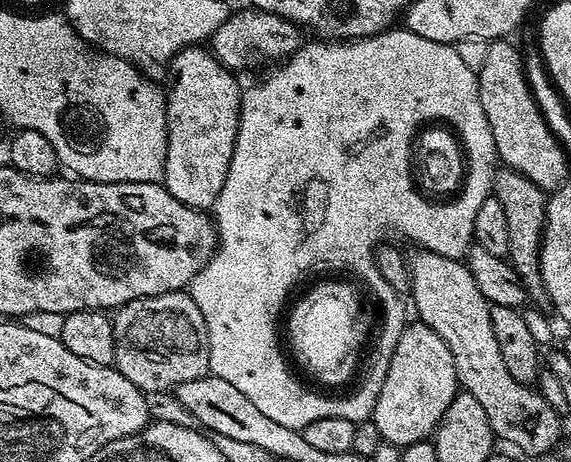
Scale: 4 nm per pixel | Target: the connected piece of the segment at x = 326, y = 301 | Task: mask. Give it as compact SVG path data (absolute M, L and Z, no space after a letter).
M342 281L316 286L290 313L289 352L322 385L342 385L353 375L365 337L358 293Z

